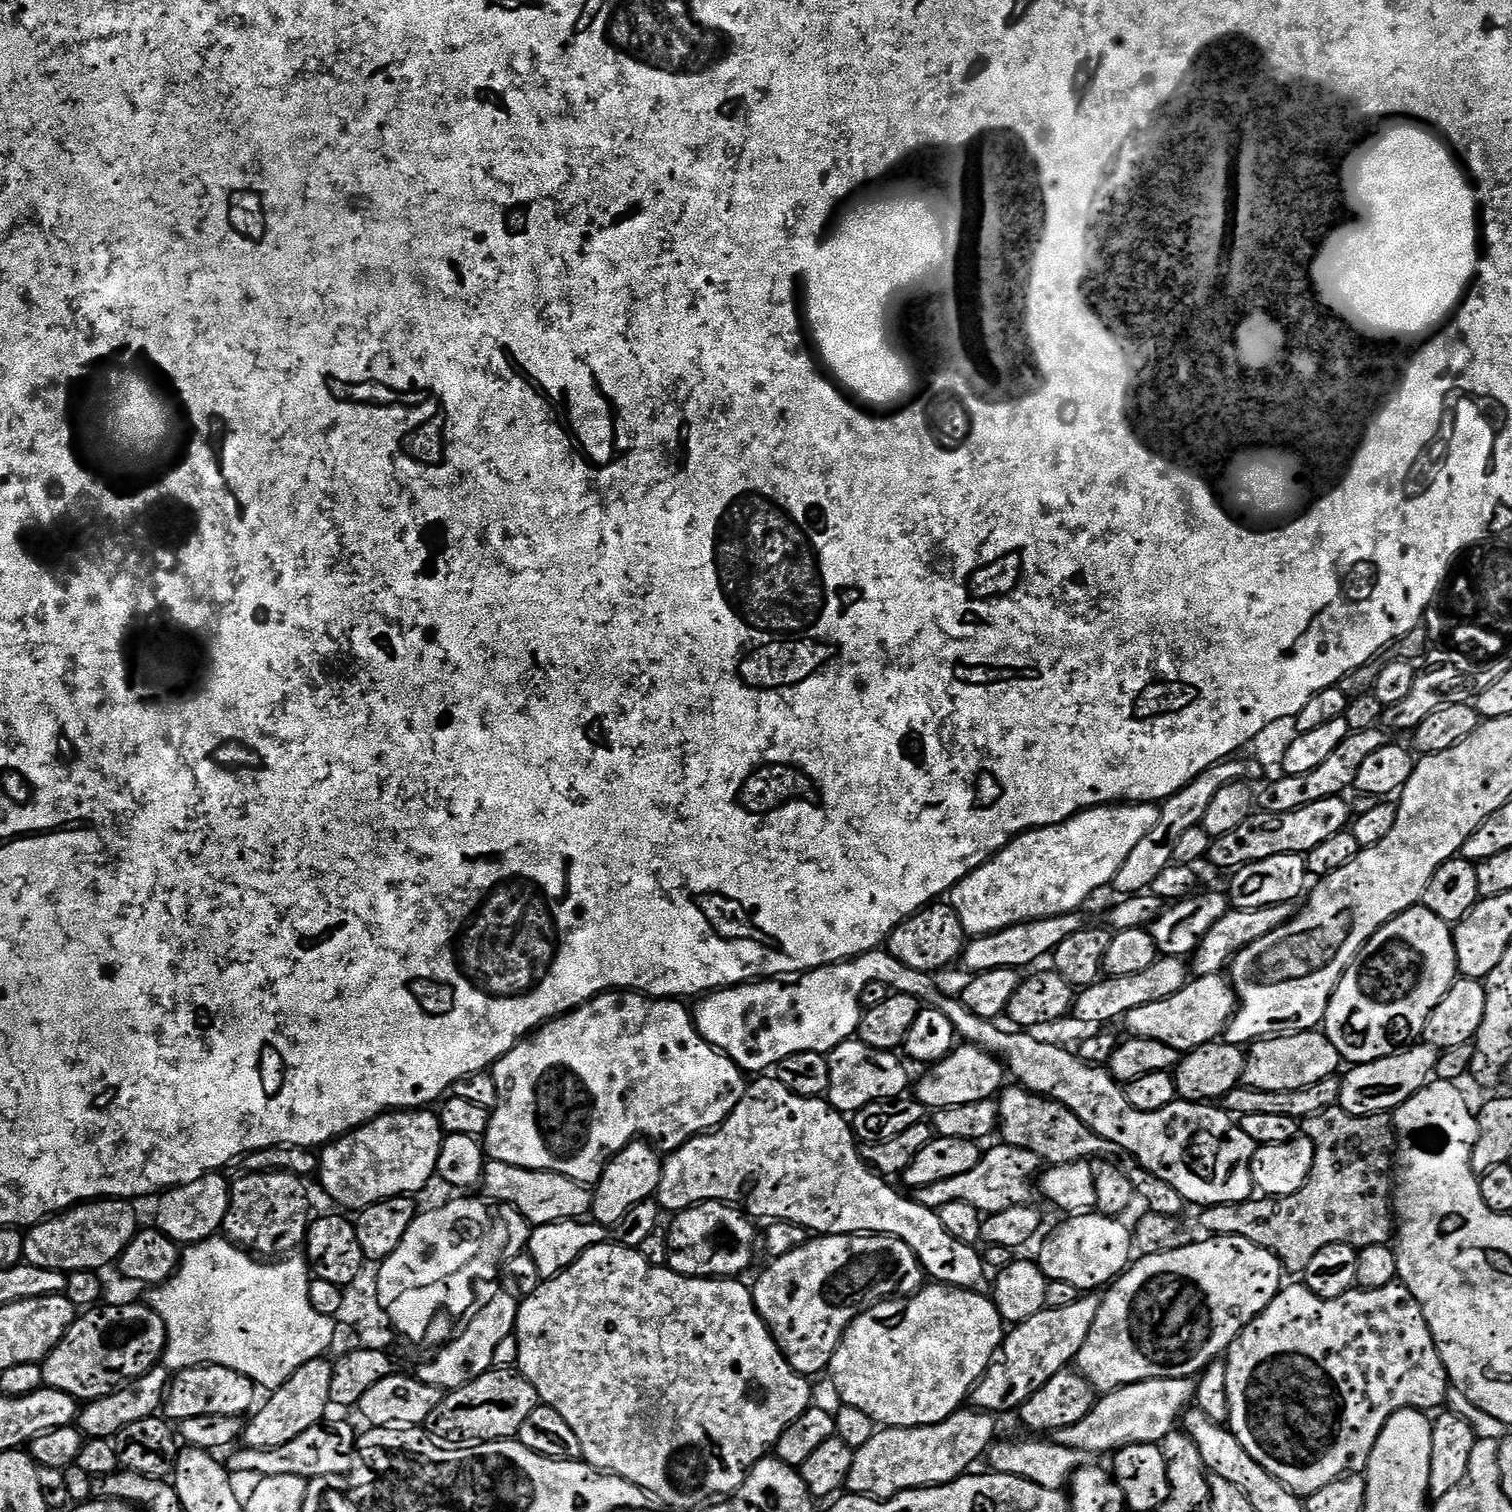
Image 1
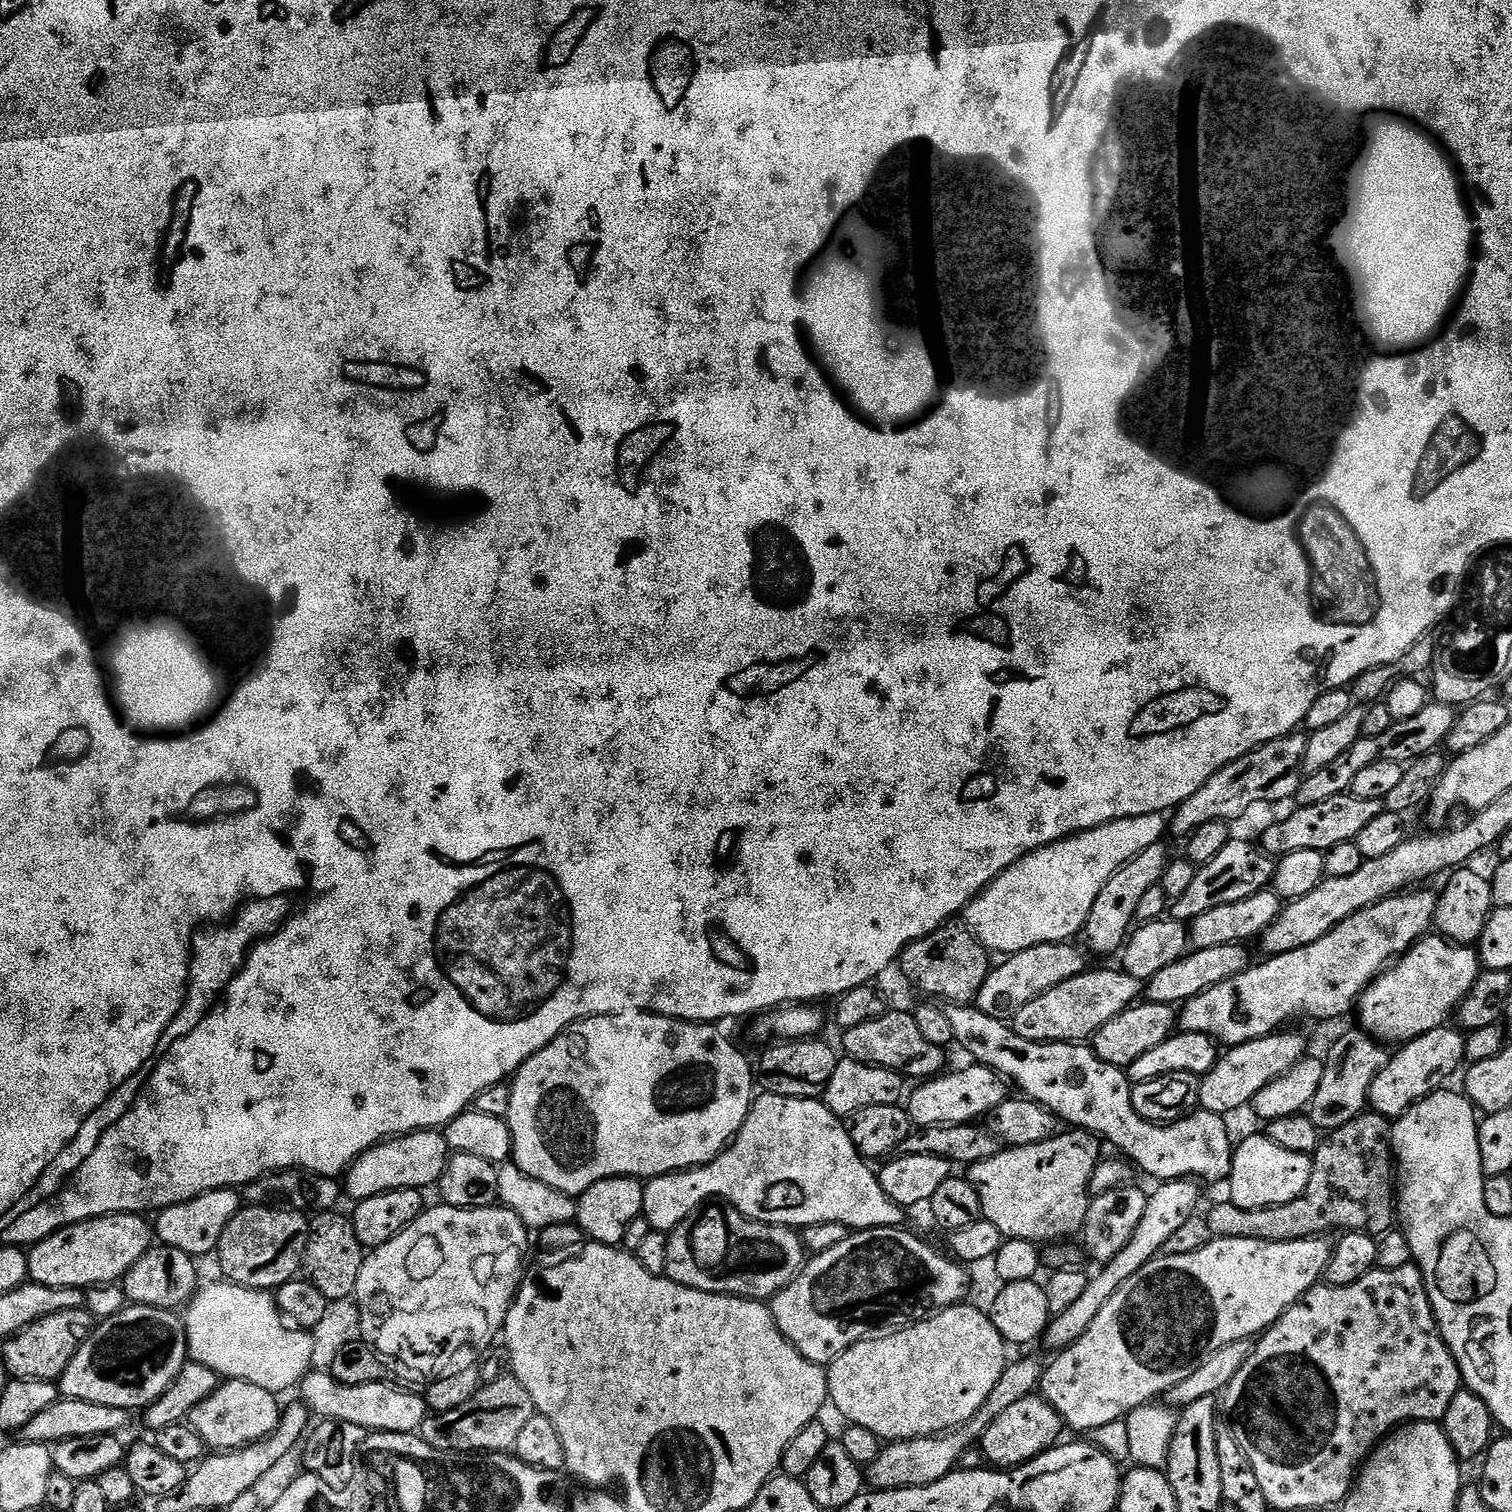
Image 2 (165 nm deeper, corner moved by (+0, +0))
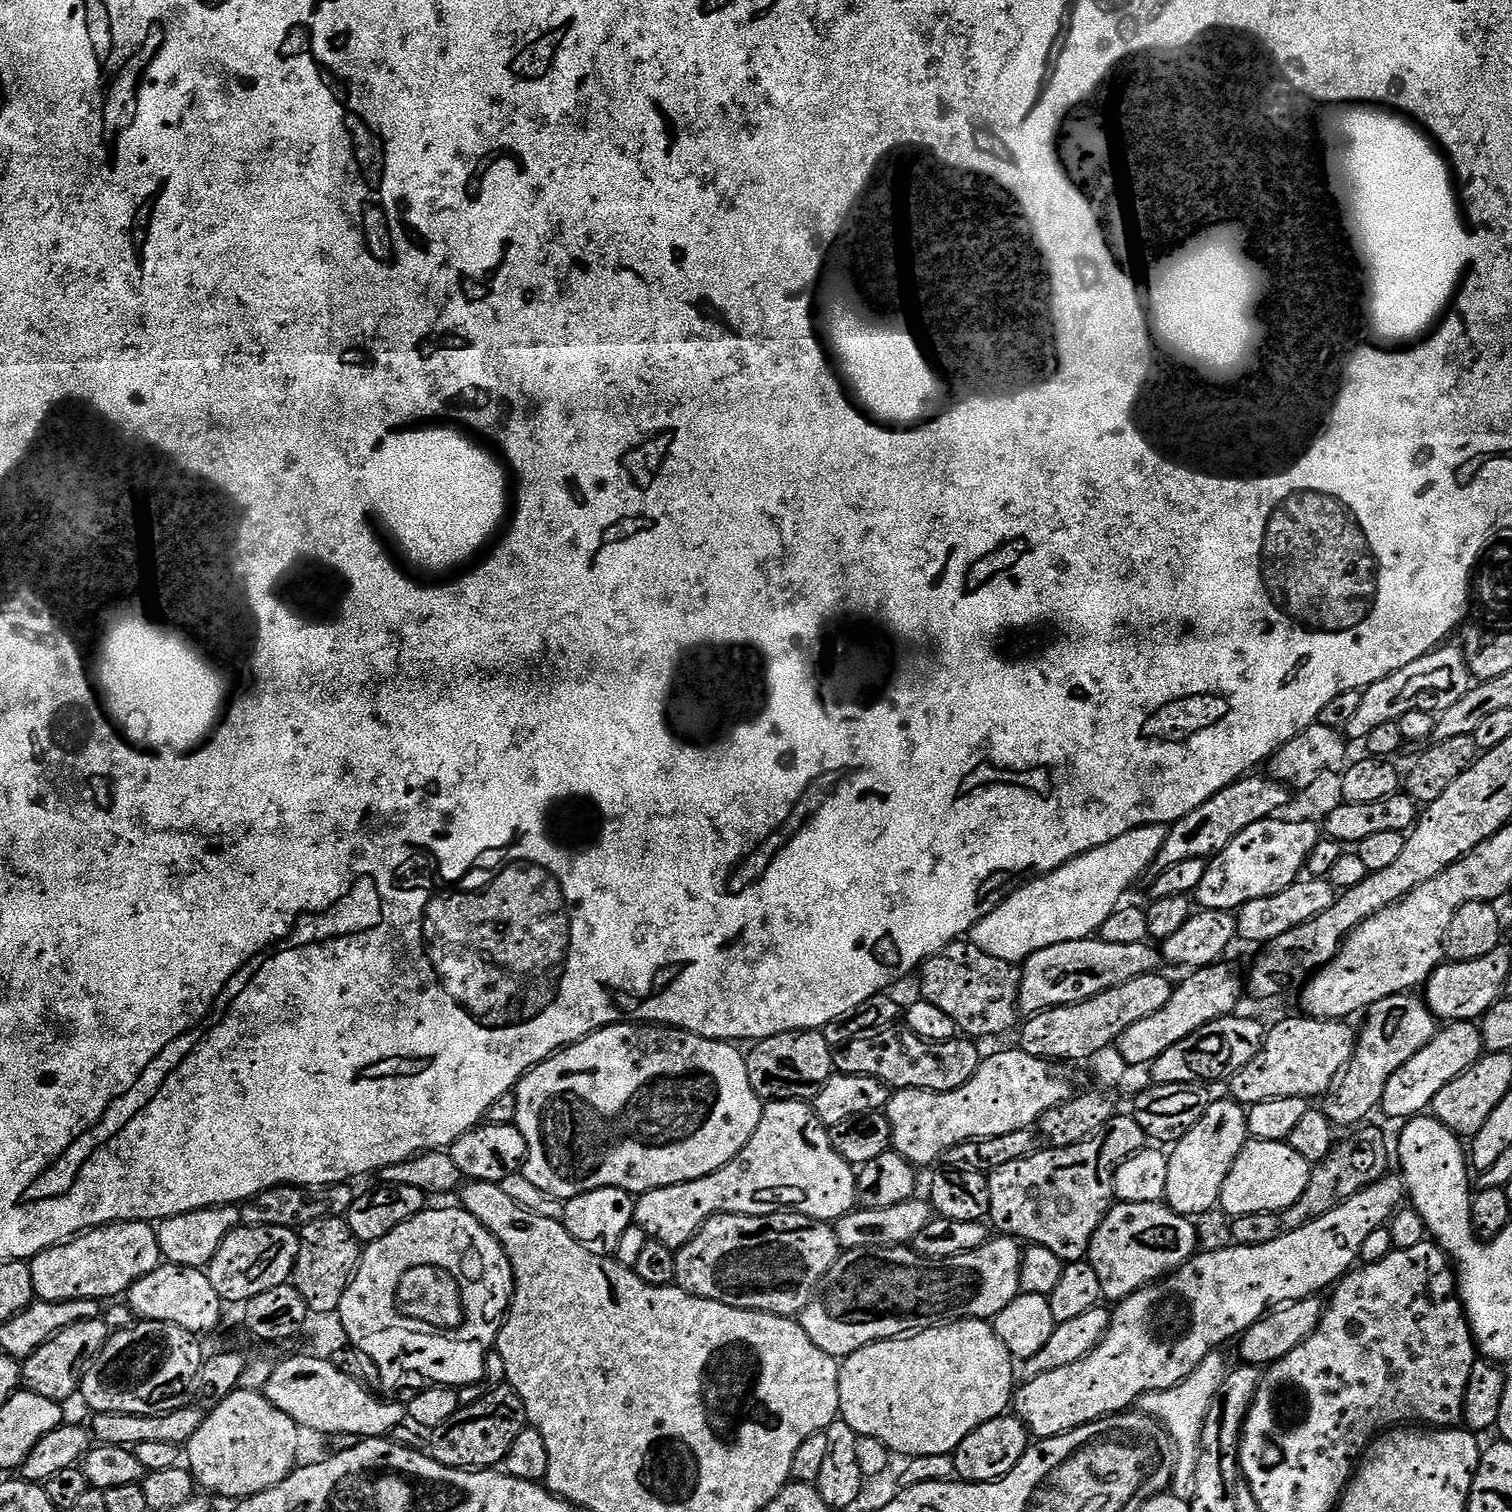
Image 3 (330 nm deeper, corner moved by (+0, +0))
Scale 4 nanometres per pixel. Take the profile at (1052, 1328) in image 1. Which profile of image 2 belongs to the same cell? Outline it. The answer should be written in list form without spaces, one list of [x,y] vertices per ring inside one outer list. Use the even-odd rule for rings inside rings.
[[[1195,1179],[1166,1180],[1155,1186],[1157,1188],[1151,1189],[1146,1202],[1146,1214],[1142,1214],[1142,1222],[1138,1222],[1130,1242],[1126,1242],[1123,1250],[1113,1260],[1107,1261],[1101,1267],[1104,1269],[1097,1276],[1093,1275],[1089,1279],[1082,1298],[1078,1298],[1078,1302],[1074,1302],[1074,1306],[1070,1306],[1070,1310],[1049,1319],[1048,1328],[1042,1337],[1043,1343],[1048,1343],[1050,1347],[1056,1348],[1055,1350],[1063,1350],[1076,1344],[1078,1338],[1082,1338],[1082,1334],[1086,1334],[1086,1330],[1090,1330],[1090,1322],[1094,1322],[1094,1318],[1098,1318],[1098,1310],[1102,1310],[1102,1306],[1106,1306],[1106,1302],[1110,1302],[1110,1298],[1120,1289],[1122,1282],[1126,1282],[1126,1278],[1134,1278],[1134,1274],[1138,1274],[1138,1270],[1142,1270],[1142,1266],[1146,1266],[1161,1255],[1163,1246],[1174,1233],[1185,1225],[1188,1218],[1197,1215],[1196,1203],[1200,1200],[1201,1185]]]

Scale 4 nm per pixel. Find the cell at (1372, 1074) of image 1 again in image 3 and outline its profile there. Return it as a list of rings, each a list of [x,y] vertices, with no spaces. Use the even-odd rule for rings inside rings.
[[[1452,1022],[1441,1027],[1436,1037],[1426,1046],[1422,1046],[1422,1050],[1418,1050],[1418,1054],[1414,1054],[1414,1058],[1410,1058],[1410,1062],[1398,1069],[1390,1078],[1390,1082],[1386,1082],[1379,1111],[1385,1112],[1392,1120],[1400,1120],[1399,1122],[1407,1122],[1413,1116],[1427,1113],[1438,1090],[1454,1082],[1454,1078],[1458,1078],[1471,1064],[1475,1064],[1483,1052],[1484,1043],[1475,1023]]]

